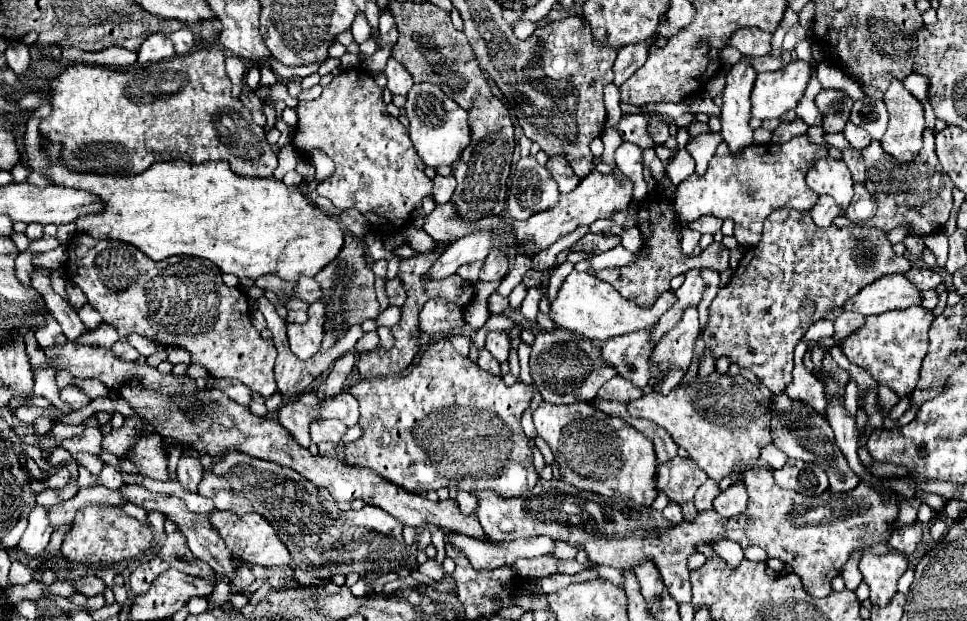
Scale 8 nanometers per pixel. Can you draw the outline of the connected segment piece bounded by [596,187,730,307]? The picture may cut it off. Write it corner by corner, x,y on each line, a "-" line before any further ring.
658,187
654,191
648,191
646,199
640,201
640,211
638,211
638,229
642,231
642,239
644,239
642,251
646,255
638,257
638,261
634,261
626,267
596,271
596,277
612,283
624,295
624,299
632,299
642,307
650,307
658,299
660,293
670,289
670,279
674,275
686,273
694,267
712,267
718,273
722,273
730,267
730,251
722,243
712,243
710,249
706,249
706,253
684,259
684,255
680,251
681,224
676,218
678,218
678,214
674,211
672,203
662,193
658,193

